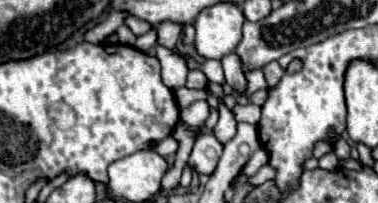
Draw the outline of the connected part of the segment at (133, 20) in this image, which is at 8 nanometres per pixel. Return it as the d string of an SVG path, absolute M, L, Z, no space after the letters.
M130 16L130 18L126 20L126 26L130 26L130 30L132 30L136 36L140 36L140 34L146 34L146 32L154 30L154 26L152 26L150 22L140 20L140 18L136 18L136 16Z

